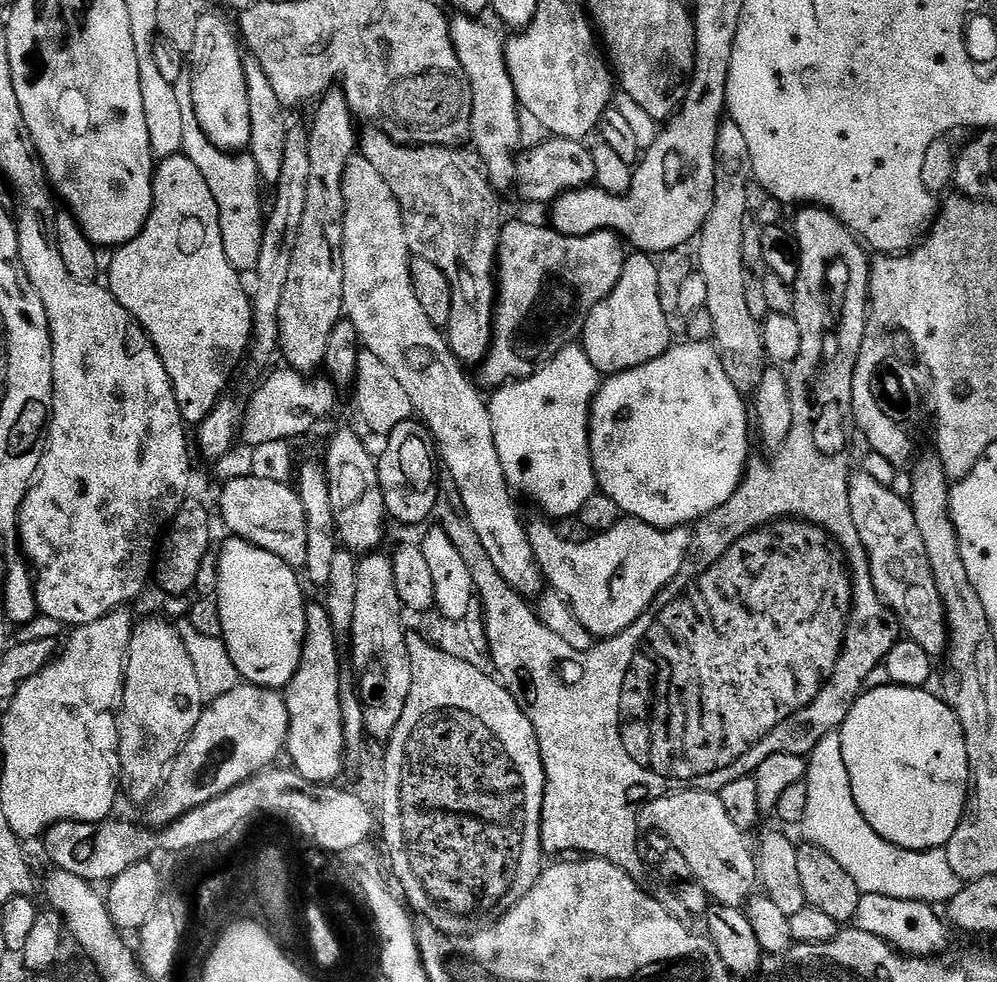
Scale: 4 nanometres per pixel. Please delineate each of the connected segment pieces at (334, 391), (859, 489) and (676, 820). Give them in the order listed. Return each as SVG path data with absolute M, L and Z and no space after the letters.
M285 367L283 369L284 372L272 372L269 374L268 377L265 378L264 381L261 382L260 385L256 388L256 393L253 394L252 397L249 398L249 400L246 400L246 403L244 404L244 418L240 421L240 434L239 439L241 441L245 440L246 443L248 443L247 447L249 449L254 448L260 448L265 444L266 442L278 442L279 440L286 440L289 442L295 441L295 436L304 436L307 434L308 431L311 430L312 427L315 426L316 423L319 422L319 420L324 420L327 418L328 415L331 414L332 411L336 408L336 395L338 395L338 389L335 384L332 383L331 380L327 378L321 378L321 380L312 380L316 378L309 378L305 373L303 372L295 372L293 368Z
M863 470L854 471L848 478L848 509L854 518L855 539L864 548L870 564L870 578L880 600L895 614L903 633L933 658L943 657L948 644L948 620L944 616L944 603L934 586L930 560L926 558L926 546L922 534L918 534L918 522L914 522L914 510L907 499L895 492L895 487L879 484Z
M689 788L656 796L639 809L638 824L641 829L648 828L644 830L665 836L671 842L715 903L739 909L747 905L758 884L754 848L751 843L748 845L746 832L734 826L717 793Z

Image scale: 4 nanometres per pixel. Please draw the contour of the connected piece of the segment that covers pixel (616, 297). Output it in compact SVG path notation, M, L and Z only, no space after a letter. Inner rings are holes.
M632 254L625 259L622 278L618 278L618 284L602 302L590 310L586 318L586 326L582 333L582 347L586 358L605 377L614 376L617 372L625 372L631 368L642 366L654 358L658 358L662 353L667 352L674 343L672 328L668 325L669 313L662 310L658 302L658 270L656 261L648 254Z

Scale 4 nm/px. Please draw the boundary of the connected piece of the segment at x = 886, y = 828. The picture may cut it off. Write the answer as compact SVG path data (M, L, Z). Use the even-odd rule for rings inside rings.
M889 683L883 687L869 687L861 692L838 729L854 802L858 802L862 818L866 818L876 833L886 838L886 842L919 852L944 848L950 838L954 838L954 830L958 830L968 801L968 759L964 731L951 706L937 693L935 696L928 692L927 687L903 688Z

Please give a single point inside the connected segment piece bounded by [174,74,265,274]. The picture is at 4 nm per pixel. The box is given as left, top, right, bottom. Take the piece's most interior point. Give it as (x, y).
(233, 178)

